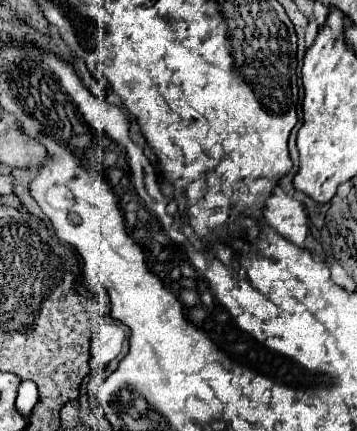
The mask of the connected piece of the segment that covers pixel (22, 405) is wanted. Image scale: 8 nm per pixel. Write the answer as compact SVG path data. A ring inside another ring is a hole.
M22 381L18 387L18 397L16 397L16 409L24 415L28 415L34 407L34 403L38 401L38 389L36 383L32 381Z

